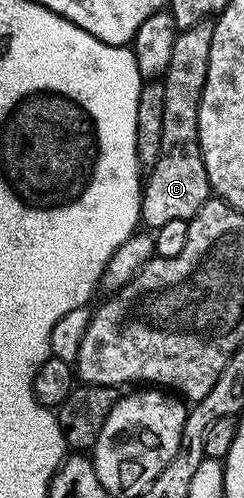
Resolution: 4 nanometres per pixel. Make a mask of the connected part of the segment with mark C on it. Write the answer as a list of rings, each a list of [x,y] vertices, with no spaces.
[[[207,20],[192,24],[186,30],[178,30],[176,42],[172,44],[172,60],[168,60],[168,68],[161,79],[164,88],[164,132],[160,132],[160,156],[156,164],[149,167],[142,184],[142,217],[143,227],[151,231],[160,229],[171,220],[189,222],[200,212],[200,208],[212,197],[208,172],[204,168],[204,160],[200,152],[200,136],[198,135],[198,102],[204,92],[204,84],[208,80],[208,52],[212,52],[212,32],[214,22]]]

